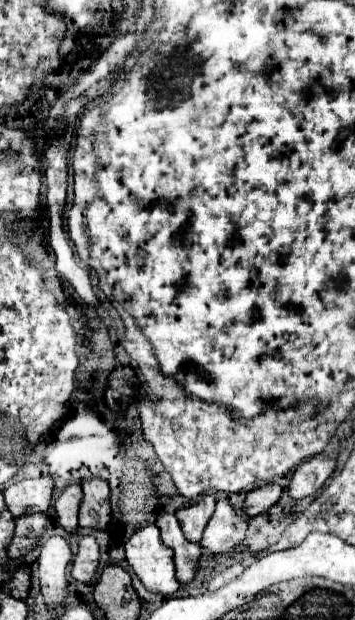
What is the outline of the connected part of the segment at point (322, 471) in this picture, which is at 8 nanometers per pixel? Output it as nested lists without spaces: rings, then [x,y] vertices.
[[[313,456],[313,458],[305,460],[293,472],[291,484],[287,486],[289,496],[299,500],[299,498],[307,498],[307,496],[315,494],[327,482],[327,478],[333,474],[333,470],[335,470],[335,458]]]

